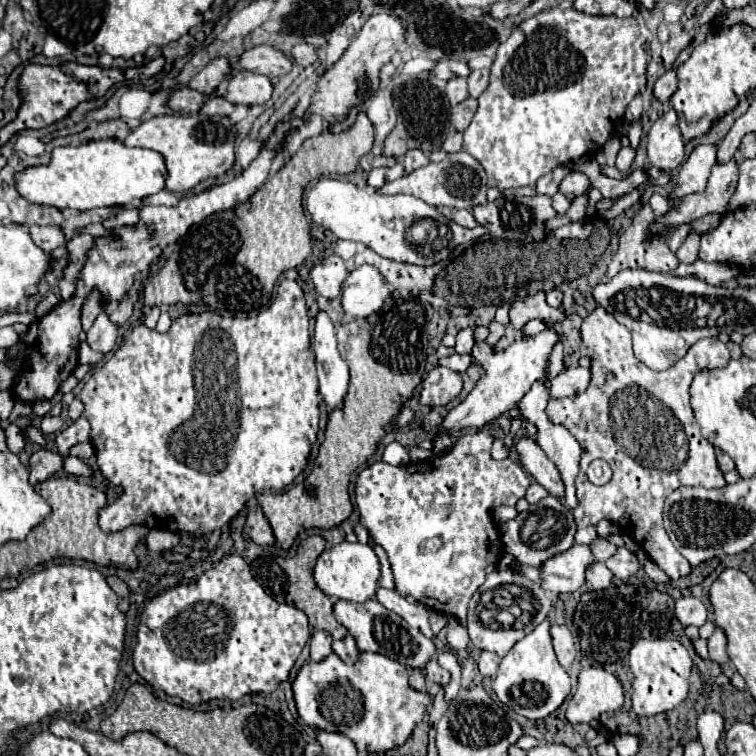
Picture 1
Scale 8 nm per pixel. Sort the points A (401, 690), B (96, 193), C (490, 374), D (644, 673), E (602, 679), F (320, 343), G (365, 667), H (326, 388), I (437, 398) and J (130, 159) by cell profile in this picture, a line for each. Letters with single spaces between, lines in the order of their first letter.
A G
B J
C
D
E
F H
I

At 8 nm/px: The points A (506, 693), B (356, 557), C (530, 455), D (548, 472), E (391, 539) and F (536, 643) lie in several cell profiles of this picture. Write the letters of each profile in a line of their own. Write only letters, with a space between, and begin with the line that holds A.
A F
B
C D
E

